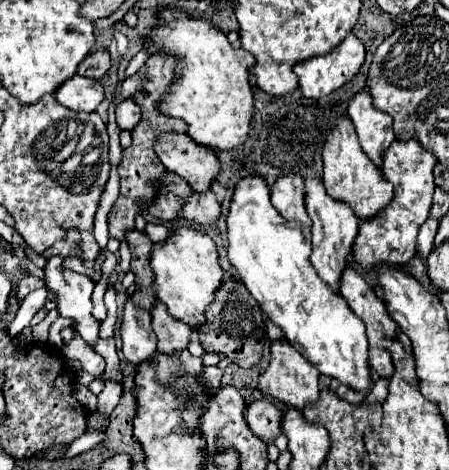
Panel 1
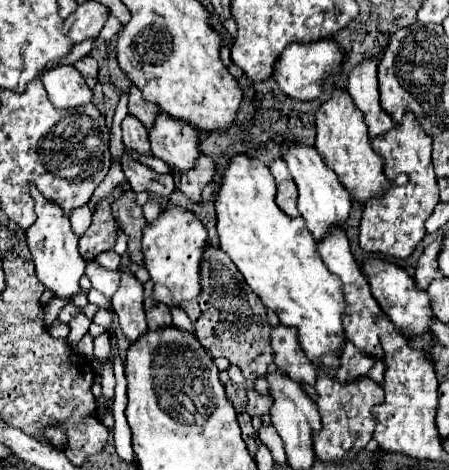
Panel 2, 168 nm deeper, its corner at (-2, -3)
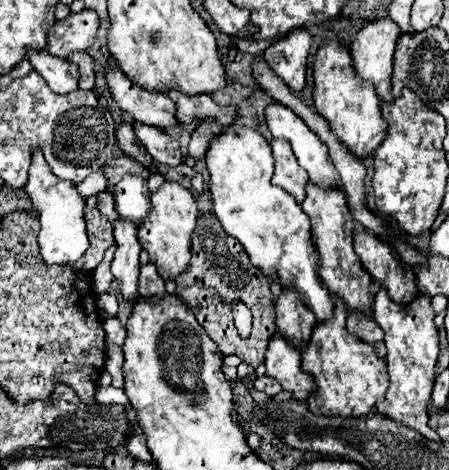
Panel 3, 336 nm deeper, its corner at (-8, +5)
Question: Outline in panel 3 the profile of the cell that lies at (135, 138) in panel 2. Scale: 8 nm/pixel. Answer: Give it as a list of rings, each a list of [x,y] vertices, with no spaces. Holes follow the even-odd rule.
[[[132,122],[132,128],[140,144],[148,150],[148,154],[156,162],[168,164],[168,166],[178,166],[182,162],[182,152],[180,152],[178,142],[172,140],[164,130],[152,128],[140,122]]]

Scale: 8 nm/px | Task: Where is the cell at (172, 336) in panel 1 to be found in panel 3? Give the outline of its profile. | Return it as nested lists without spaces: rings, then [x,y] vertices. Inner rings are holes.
[[[146,264],[140,268],[140,296],[152,298],[152,296],[166,296],[164,280],[160,278],[154,264]]]

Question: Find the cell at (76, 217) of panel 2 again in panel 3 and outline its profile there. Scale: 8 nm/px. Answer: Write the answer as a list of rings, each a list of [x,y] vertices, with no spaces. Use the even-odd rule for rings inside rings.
[[[94,172],[82,184],[78,184],[78,192],[84,200],[90,196],[98,196],[102,190],[106,190],[106,176],[102,172]]]

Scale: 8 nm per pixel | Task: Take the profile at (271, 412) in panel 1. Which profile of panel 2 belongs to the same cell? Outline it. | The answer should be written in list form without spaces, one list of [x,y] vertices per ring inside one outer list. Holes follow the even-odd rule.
[[[248,390],[248,406],[246,412],[250,416],[264,416],[270,412],[272,398],[268,394],[258,394],[256,390]]]

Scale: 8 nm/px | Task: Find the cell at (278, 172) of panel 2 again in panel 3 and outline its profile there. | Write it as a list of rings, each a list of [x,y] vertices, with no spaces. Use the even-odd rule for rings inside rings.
[[[272,140],[270,144],[272,144],[274,160],[276,160],[272,184],[286,190],[288,194],[292,194],[296,198],[298,204],[302,204],[302,200],[306,196],[308,174],[298,166],[296,156],[294,156],[294,152],[286,140]]]

